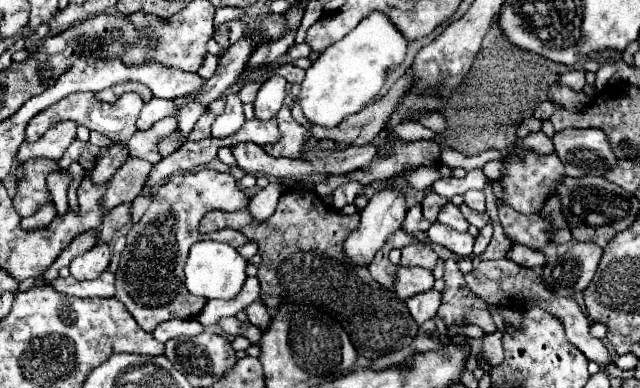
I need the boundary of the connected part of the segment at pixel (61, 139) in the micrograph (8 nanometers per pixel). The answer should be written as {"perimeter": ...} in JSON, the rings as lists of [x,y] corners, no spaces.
{"perimeter":[[[60,122],[52,126],[40,140],[36,142],[24,142],[18,150],[18,162],[26,162],[30,158],[52,158],[60,160],[68,144],[76,136],[76,124],[74,122]]]}

